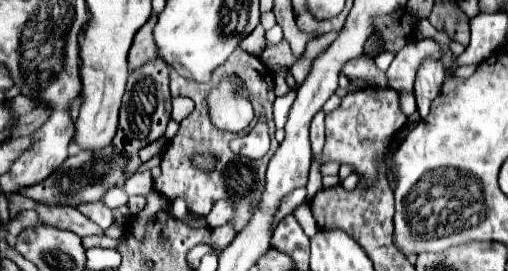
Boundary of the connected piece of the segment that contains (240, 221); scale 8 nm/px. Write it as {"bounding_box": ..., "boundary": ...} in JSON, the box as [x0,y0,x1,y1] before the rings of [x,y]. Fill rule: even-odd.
{"bounding_box":[153,68,279,232],"boundary":[[[175,68],[169,70],[171,76],[171,96],[187,96],[195,102],[195,110],[179,124],[179,132],[175,134],[173,140],[169,140],[169,146],[163,152],[163,160],[161,160],[161,176],[153,182],[155,190],[159,190],[163,196],[167,196],[169,200],[177,198],[177,196],[185,196],[189,212],[197,214],[197,216],[207,216],[213,208],[213,204],[221,198],[229,200],[235,208],[237,214],[231,220],[231,224],[235,224],[237,232],[247,224],[255,204],[259,202],[259,188],[265,184],[265,170],[267,164],[271,160],[271,156],[275,154],[279,142],[273,138],[271,140],[271,150],[259,158],[259,160],[249,160],[249,158],[241,158],[235,156],[229,148],[231,142],[231,134],[229,132],[219,132],[217,128],[211,126],[209,114],[207,114],[207,104],[205,104],[205,94],[211,86],[207,84],[195,84],[195,80],[187,80],[183,76],[179,76],[175,72]],[[203,152],[203,154],[215,154],[217,158],[217,170],[213,174],[195,174],[195,168],[191,168],[191,156]]]}

